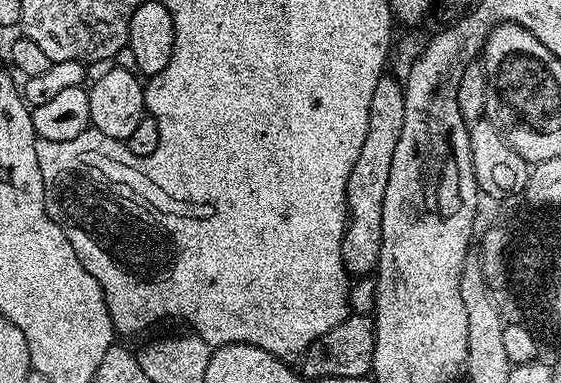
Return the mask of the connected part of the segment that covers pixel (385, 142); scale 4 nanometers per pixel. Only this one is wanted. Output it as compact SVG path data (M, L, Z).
M384 77L377 81L377 89L373 89L373 101L369 101L369 129L365 133L365 141L361 145L361 153L357 153L357 165L349 173L347 182L347 231L343 234L343 263L352 276L370 276L378 268L379 254L381 253L381 209L385 205L385 185L389 185L389 168L393 166L393 153L397 150L397 141L401 141L401 129L405 126L405 97L403 83L400 80Z

